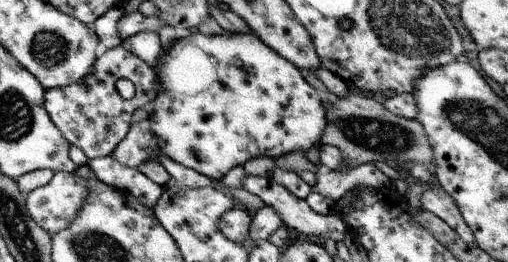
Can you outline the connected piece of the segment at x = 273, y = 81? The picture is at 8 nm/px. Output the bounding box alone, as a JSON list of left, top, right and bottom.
[146,31,326,181]

